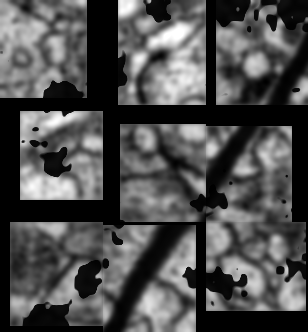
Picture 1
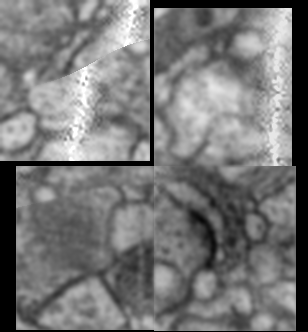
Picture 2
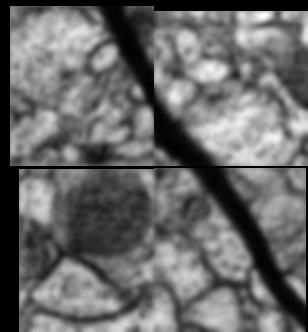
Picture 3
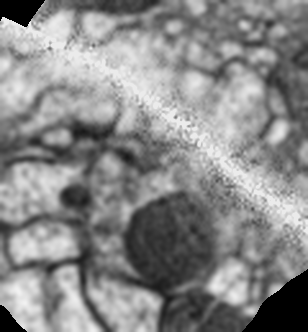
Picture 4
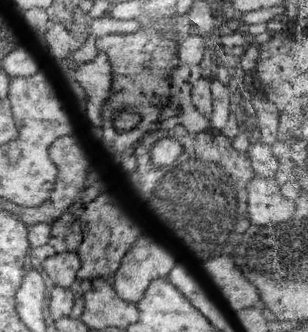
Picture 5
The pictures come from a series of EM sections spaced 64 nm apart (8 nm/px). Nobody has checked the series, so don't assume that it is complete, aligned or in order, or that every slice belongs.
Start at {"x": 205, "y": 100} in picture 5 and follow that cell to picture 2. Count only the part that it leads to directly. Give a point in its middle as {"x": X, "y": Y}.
{"x": 240, "y": 295}

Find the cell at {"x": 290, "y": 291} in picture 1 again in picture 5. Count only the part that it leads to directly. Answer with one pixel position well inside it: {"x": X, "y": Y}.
{"x": 30, "y": 296}

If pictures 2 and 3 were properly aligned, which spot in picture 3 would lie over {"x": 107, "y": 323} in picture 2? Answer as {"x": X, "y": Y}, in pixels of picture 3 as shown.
{"x": 49, "y": 300}

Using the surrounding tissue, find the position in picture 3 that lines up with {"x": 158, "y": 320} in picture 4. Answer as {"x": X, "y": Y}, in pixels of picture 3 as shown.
{"x": 52, "y": 274}

